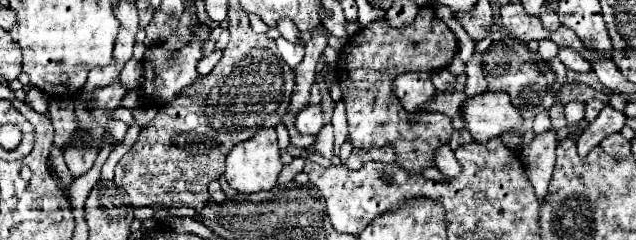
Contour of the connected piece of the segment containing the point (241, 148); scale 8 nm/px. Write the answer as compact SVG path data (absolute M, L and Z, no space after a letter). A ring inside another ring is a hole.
M263 129L255 133L251 139L237 143L227 155L227 169L225 179L237 193L259 193L273 189L277 185L277 175L283 167L281 151L277 147L277 133L275 129Z

